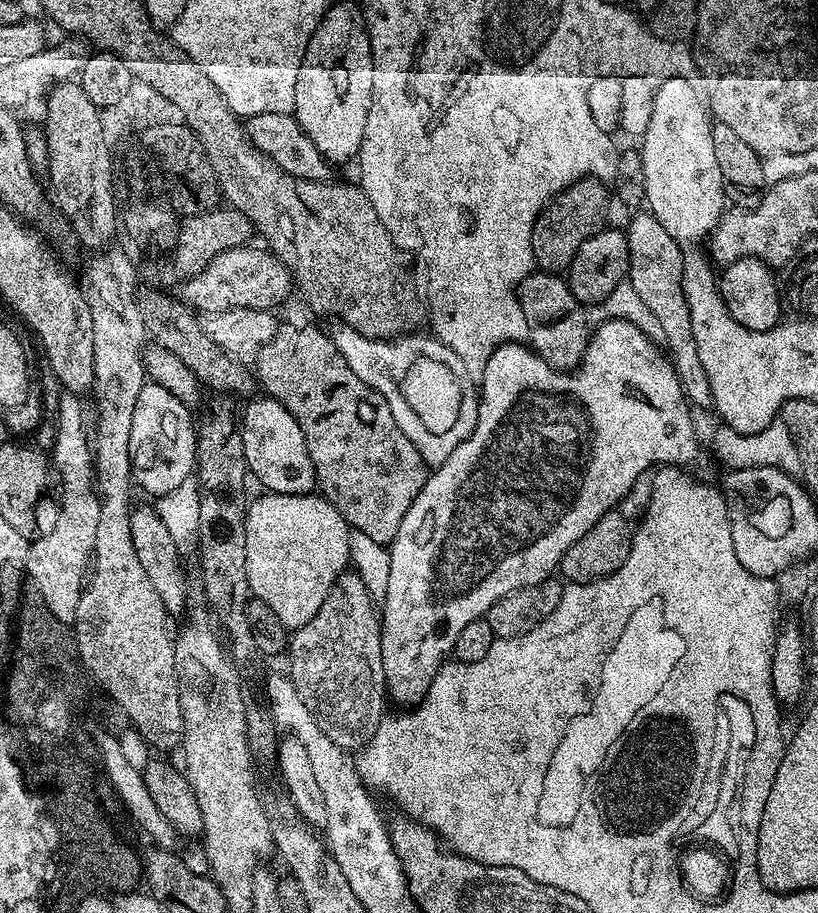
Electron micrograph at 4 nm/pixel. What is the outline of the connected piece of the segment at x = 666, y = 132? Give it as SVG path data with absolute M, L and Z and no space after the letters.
M687 75L665 76L656 84L654 94L654 110L650 110L650 126L646 126L646 134L638 151L646 170L646 201L647 211L675 240L681 245L689 246L695 240L703 241L711 236L716 223L726 211L724 195L724 179L722 170L714 155L714 138L712 137L713 121L709 109L702 99L701 93L687 80Z

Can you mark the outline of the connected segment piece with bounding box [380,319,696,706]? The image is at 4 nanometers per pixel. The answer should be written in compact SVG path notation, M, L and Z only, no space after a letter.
M605 319L595 325L589 335L588 345L580 364L571 371L557 371L532 350L527 343L501 344L490 354L486 370L478 384L480 405L478 422L474 430L458 446L454 454L446 458L429 475L422 486L418 498L406 510L402 526L390 545L390 582L386 582L386 594L382 598L382 619L380 637L382 638L382 670L384 686L389 697L392 696L400 706L415 706L423 696L428 695L430 682L435 680L436 672L453 655L458 633L470 622L481 619L498 598L526 586L549 579L559 569L562 554L578 542L602 518L602 514L613 511L623 497L634 486L634 482L645 475L651 464L656 466L688 466L696 456L696 428L692 425L692 412L688 399L684 396L678 382L671 359L662 351L655 339L647 336L634 322L618 319Z

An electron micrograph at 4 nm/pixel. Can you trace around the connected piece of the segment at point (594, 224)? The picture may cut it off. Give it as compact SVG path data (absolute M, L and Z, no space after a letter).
M586 176L583 180L574 182L566 190L562 190L540 212L540 217L534 222L532 231L532 249L536 259L535 267L541 272L563 273L574 262L574 254L578 254L578 246L586 242L594 234L598 234L605 227L608 216L608 196L610 200L610 188L605 181L596 180L593 176Z

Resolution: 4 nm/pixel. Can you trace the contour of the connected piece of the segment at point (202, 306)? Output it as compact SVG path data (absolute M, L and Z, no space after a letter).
M252 247L231 248L218 254L210 263L185 279L189 280L178 291L178 299L200 314L239 308L276 310L294 292L294 277L290 269L267 247Z

